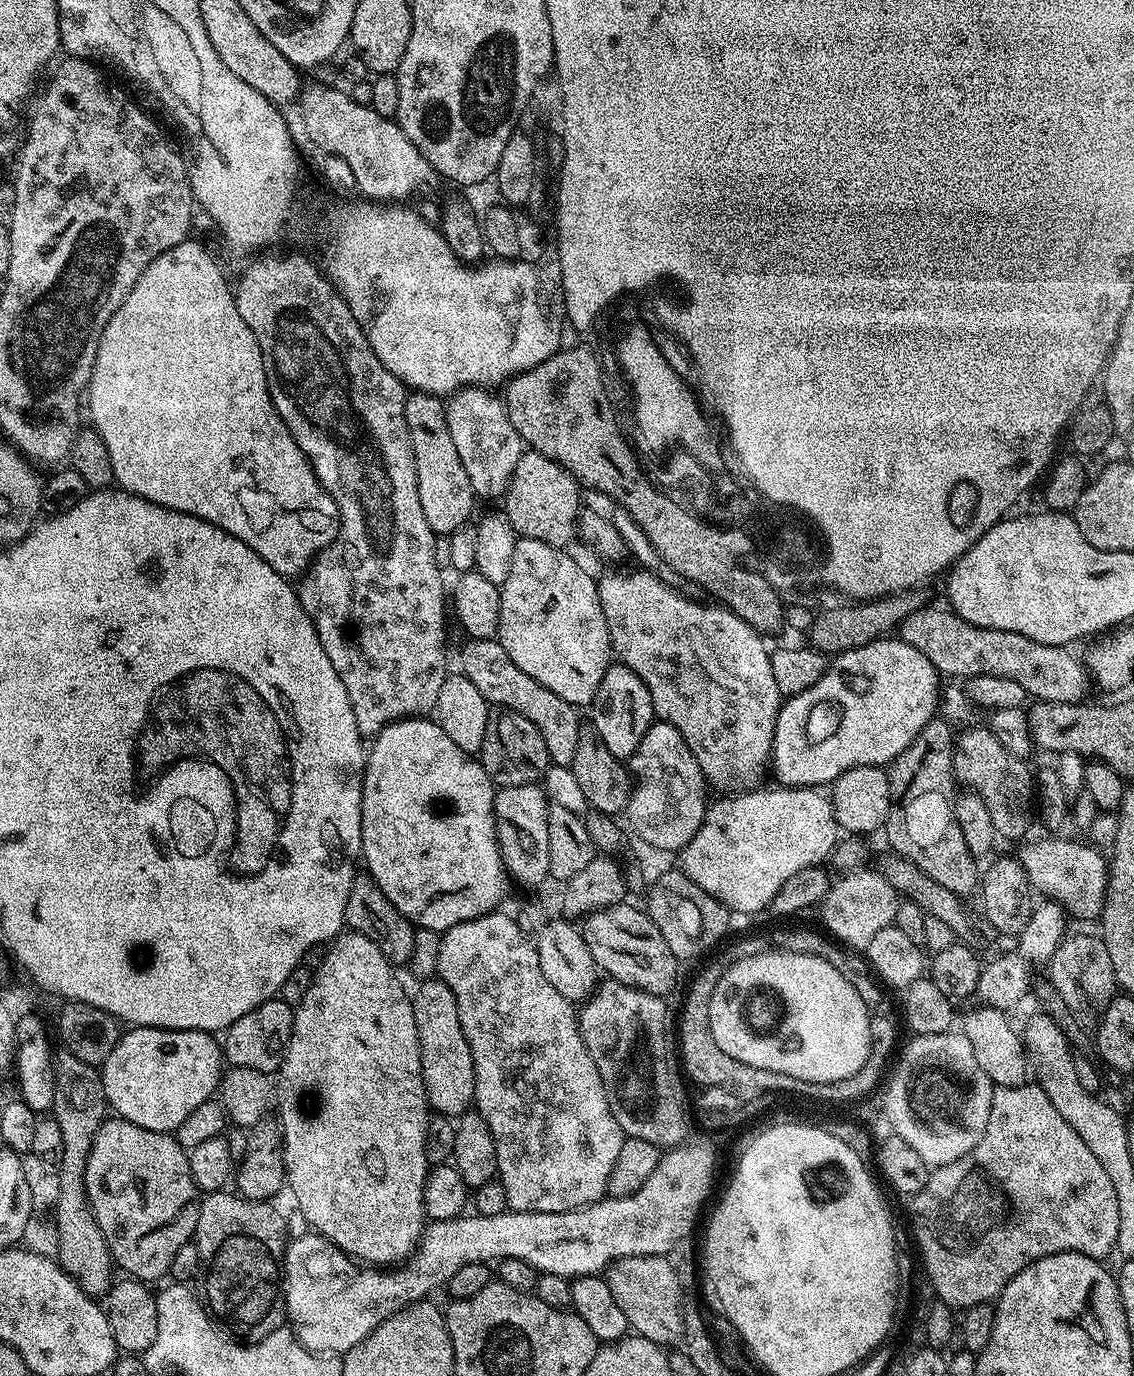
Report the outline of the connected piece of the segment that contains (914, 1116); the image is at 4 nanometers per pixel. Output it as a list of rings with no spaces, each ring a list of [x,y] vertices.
[[[963,1031],[913,1035],[911,1039],[904,1049],[899,1049],[900,1061],[897,1062],[896,1069],[895,1064],[891,1069],[892,1078],[884,1094],[884,1112],[888,1115],[891,1131],[912,1147],[922,1157],[922,1162],[928,1164],[929,1169],[941,1168],[970,1154],[970,1150],[978,1146],[982,1134],[986,1134],[994,1085],[982,1067],[978,1066],[970,1039],[964,1036]]]

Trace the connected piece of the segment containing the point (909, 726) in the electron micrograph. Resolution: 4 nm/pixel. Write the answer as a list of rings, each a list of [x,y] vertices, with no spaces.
[[[879,638],[870,641],[869,644],[858,646],[856,649],[848,649],[845,652],[839,653],[829,663],[826,674],[822,674],[822,678],[818,678],[818,682],[814,682],[814,686],[810,686],[810,690],[802,690],[802,694],[794,694],[787,697],[781,703],[780,713],[774,726],[772,759],[770,761],[771,771],[776,771],[775,783],[777,785],[785,788],[828,786],[846,770],[854,770],[854,766],[874,766],[875,768],[879,768],[881,766],[891,765],[892,761],[898,758],[898,754],[902,754],[902,750],[906,750],[906,746],[910,746],[910,742],[914,742],[914,738],[918,738],[918,730],[922,730],[922,726],[926,726],[926,722],[934,719],[940,703],[940,694],[942,691],[942,683],[940,684],[940,682],[942,682],[942,676],[931,664],[929,658],[926,658],[920,650],[916,650],[914,646],[908,645],[906,641],[899,638],[890,639],[892,638]]]

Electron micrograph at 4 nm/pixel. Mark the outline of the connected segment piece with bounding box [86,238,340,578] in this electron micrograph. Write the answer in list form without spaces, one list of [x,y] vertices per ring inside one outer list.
[[[195,238],[182,241],[178,246],[158,254],[150,266],[134,282],[134,290],[126,294],[122,306],[106,322],[106,330],[102,330],[102,338],[98,342],[98,354],[92,367],[92,376],[86,389],[86,412],[92,415],[91,427],[106,444],[112,467],[112,479],[123,491],[132,492],[155,504],[166,506],[170,510],[185,512],[191,516],[202,518],[246,542],[262,562],[266,562],[278,574],[285,578],[299,578],[307,572],[316,555],[323,548],[335,542],[340,532],[340,511],[330,498],[330,494],[318,482],[306,454],[294,442],[294,434],[286,430],[286,422],[274,410],[274,402],[270,398],[270,390],[266,382],[266,366],[262,362],[262,350],[258,350],[258,338],[242,322],[242,314],[238,314],[236,297],[230,291],[230,284],[224,281],[224,272],[216,265],[216,260],[199,244]]]

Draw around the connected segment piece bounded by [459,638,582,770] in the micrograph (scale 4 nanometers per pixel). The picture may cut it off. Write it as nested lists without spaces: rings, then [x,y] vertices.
[[[499,639],[491,640],[468,640],[465,648],[460,652],[459,671],[470,682],[474,682],[474,687],[482,698],[486,698],[489,705],[509,708],[534,722],[538,726],[538,734],[542,734],[546,742],[548,759],[553,765],[556,764],[564,770],[571,769],[574,762],[574,753],[578,747],[578,734],[582,717],[579,716],[577,705],[566,702],[566,698],[558,698],[554,690],[546,690],[542,682],[534,682],[530,674],[525,674],[514,666],[510,654],[500,645]]]

